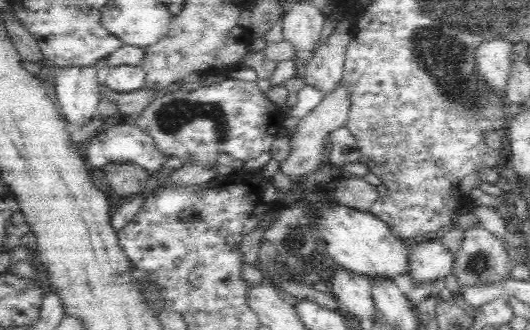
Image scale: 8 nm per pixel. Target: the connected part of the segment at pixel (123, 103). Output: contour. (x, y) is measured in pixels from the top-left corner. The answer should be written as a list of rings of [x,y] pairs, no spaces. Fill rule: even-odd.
[[[106,85],[101,86],[101,97],[110,99],[117,105],[118,111],[123,115],[131,115],[136,118],[151,101],[159,97],[157,90],[153,88],[139,88],[132,92],[118,92],[110,90]]]

